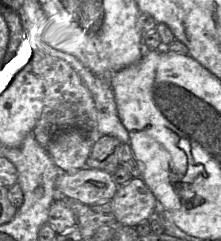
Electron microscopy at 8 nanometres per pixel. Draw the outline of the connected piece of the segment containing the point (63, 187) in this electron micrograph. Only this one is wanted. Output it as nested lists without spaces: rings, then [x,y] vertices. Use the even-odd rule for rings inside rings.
[[[85,166],[76,172],[60,172],[55,188],[59,196],[91,206],[110,201],[117,184],[108,172]]]

